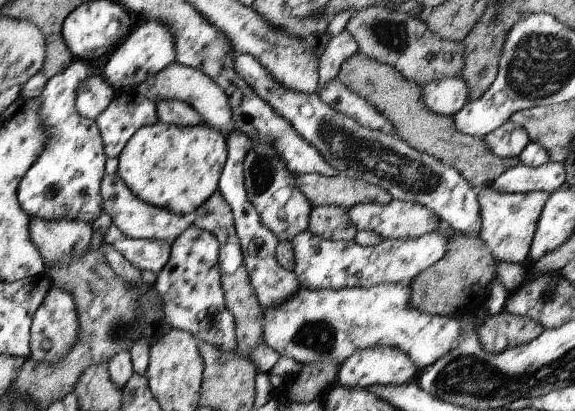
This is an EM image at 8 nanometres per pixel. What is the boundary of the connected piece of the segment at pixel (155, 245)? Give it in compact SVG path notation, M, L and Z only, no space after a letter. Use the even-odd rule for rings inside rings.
M114 223L106 230L103 242L114 246L138 270L150 270L155 275L168 264L170 258L171 243L168 240L128 238Z

